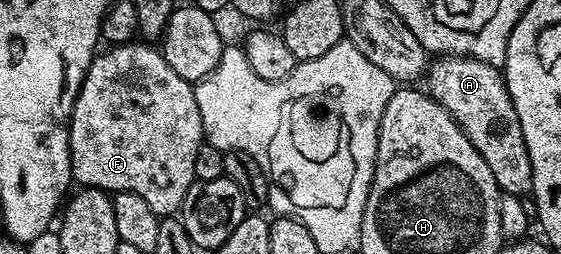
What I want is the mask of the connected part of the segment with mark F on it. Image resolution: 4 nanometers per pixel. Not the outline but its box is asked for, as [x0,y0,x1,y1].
[68,42,205,218]

